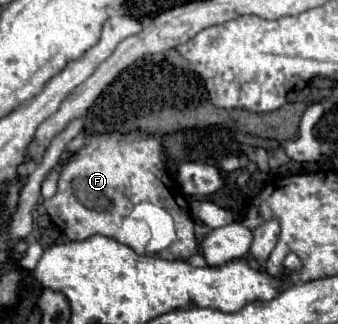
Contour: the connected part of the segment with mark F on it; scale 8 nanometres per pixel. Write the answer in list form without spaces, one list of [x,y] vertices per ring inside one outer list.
[[[138,132],[126,136],[92,136],[90,142],[80,148],[62,168],[56,194],[42,204],[52,222],[66,234],[68,240],[84,240],[92,234],[102,234],[128,244],[138,255],[149,255],[146,254],[146,246],[152,238],[152,230],[144,220],[138,218],[138,214],[132,212],[142,202],[162,206],[172,214],[176,224],[178,240],[155,255],[166,260],[188,260],[190,256],[198,254],[194,220],[190,218],[188,202],[180,196],[178,186],[168,178],[162,162],[162,144],[154,136]]]

